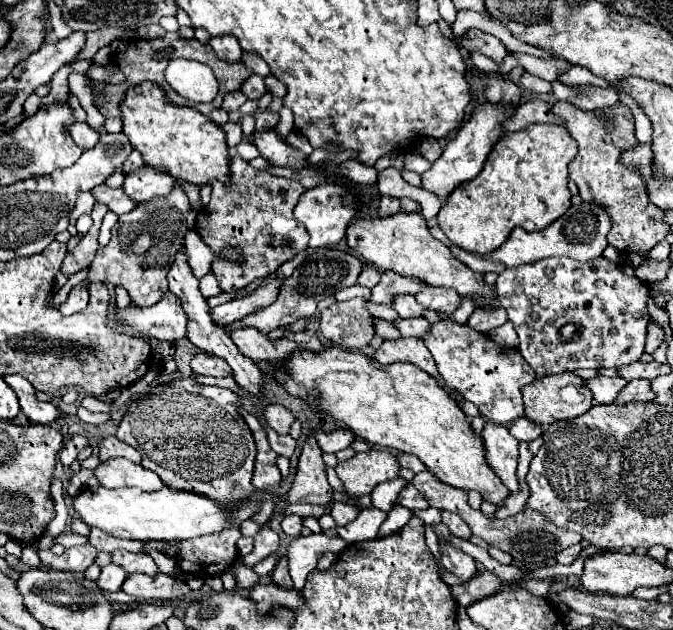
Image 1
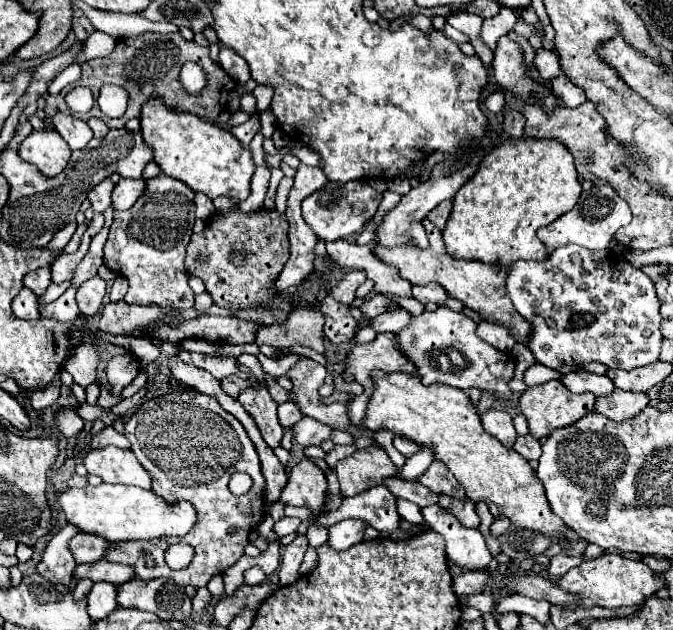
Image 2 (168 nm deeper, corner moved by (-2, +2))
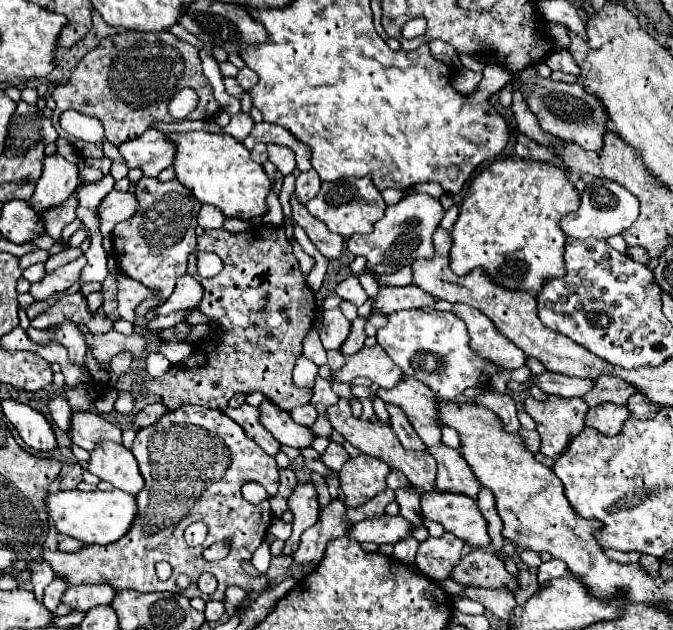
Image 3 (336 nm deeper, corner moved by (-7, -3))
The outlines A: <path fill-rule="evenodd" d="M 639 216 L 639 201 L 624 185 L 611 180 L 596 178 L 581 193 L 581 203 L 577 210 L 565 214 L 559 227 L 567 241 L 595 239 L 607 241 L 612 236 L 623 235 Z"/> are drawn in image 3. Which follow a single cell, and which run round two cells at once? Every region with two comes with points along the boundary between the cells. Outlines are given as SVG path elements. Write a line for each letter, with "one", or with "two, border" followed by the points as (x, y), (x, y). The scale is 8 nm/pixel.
A: one

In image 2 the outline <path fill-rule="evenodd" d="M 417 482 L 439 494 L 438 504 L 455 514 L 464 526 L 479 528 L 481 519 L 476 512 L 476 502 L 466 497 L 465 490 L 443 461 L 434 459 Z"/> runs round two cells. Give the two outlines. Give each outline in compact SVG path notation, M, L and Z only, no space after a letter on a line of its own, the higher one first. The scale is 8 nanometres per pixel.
M439 459L433 460L427 471L417 478L417 482L437 494L452 494L455 498L466 498L465 490L451 470Z
M439 494L438 504L458 517L464 526L479 528L481 519L476 512L476 502L472 498L455 498L452 494Z

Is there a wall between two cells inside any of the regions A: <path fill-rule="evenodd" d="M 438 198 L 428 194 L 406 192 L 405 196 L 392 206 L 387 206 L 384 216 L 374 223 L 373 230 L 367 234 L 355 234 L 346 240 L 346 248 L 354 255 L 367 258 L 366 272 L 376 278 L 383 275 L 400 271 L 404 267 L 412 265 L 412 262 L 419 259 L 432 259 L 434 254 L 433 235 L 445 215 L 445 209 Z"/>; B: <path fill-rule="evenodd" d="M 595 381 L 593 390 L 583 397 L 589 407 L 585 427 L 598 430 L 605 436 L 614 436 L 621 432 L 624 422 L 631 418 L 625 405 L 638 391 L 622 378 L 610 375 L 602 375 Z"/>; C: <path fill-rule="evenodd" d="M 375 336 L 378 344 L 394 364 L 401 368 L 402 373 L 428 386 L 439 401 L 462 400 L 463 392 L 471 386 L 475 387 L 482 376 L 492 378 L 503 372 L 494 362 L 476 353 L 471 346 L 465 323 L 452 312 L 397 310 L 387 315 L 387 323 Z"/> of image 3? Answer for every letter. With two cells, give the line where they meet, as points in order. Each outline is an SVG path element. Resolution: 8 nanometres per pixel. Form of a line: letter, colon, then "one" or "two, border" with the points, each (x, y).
A: one
B: two, border (624, 405), (607, 401), (589, 407)
C: one

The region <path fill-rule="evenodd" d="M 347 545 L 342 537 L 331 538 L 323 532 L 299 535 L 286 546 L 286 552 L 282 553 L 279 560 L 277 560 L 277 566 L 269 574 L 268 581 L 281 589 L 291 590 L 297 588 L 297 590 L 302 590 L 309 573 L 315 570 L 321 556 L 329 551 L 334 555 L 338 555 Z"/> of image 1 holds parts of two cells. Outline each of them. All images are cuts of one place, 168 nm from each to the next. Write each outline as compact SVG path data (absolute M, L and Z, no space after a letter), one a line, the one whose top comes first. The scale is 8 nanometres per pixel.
M323 532L299 535L286 546L286 556L290 579L297 590L302 590L306 579L317 567L317 563L324 553L329 551L338 555L348 544L342 537L331 538Z
M280 556L277 560L277 566L268 576L268 581L276 585L281 589L291 590L295 588L293 581L290 579L290 573L288 570L288 562L286 562L286 556Z

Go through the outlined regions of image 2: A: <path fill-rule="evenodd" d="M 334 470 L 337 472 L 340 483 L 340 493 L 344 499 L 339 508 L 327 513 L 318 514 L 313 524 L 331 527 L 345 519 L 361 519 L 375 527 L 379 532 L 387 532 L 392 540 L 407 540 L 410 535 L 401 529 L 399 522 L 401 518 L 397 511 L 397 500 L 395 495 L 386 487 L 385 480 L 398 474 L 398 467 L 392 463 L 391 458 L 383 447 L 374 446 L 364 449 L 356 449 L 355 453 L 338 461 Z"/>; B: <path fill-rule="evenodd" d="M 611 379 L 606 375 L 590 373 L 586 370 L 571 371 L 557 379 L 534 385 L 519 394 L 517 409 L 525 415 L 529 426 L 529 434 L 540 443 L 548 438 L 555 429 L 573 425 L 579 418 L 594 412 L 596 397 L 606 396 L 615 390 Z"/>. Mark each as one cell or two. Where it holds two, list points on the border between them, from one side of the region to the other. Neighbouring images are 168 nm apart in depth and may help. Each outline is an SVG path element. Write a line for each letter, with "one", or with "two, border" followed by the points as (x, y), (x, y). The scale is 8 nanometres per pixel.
A: two, border (384, 483), (364, 491), (344, 498)
B: two, border (558, 381), (570, 392), (579, 393), (587, 391), (595, 398)

